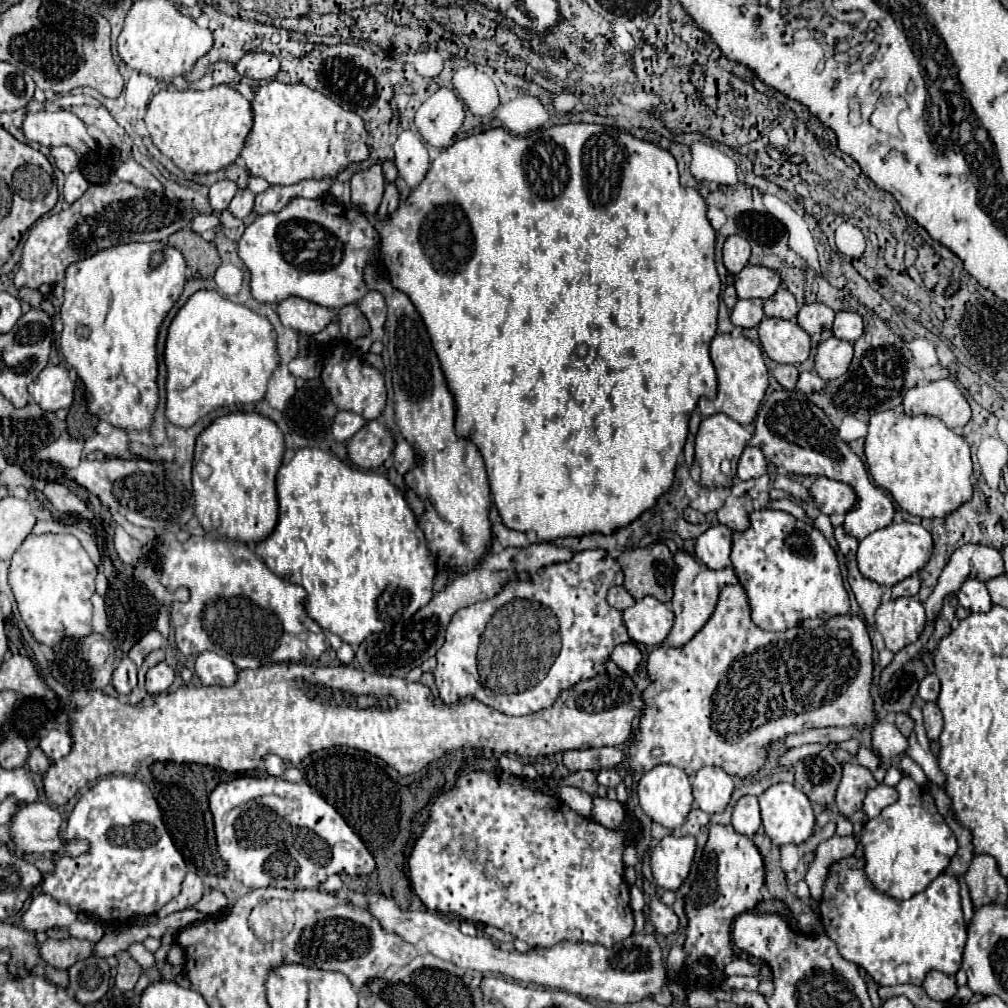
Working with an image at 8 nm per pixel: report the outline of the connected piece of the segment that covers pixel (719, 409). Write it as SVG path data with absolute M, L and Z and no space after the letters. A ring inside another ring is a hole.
M723 333L723 335L715 335L711 341L711 361L717 369L719 393L713 401L709 399L699 401L697 407L699 407L701 417L705 419L715 413L725 413L741 425L753 423L757 409L765 397L765 389L767 389L767 367L765 367L761 349L743 335Z

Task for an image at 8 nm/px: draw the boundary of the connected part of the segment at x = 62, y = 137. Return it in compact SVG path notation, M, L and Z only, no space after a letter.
M37 111L27 113L23 121L23 133L29 141L45 147L69 145L81 157L97 151L97 141L87 133L85 123L69 111Z

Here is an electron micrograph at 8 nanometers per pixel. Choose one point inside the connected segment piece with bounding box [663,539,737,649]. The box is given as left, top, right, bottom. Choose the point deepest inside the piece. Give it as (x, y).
(696, 589)

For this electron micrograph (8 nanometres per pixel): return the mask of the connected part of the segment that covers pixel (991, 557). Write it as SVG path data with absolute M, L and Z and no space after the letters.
M963 545L963 547L959 547L951 555L943 573L939 575L937 587L933 589L933 593L925 601L929 625L937 619L941 605L943 605L943 597L957 593L959 587L967 579L987 581L987 579L995 579L999 575L1003 575L1003 557L997 549L985 547L985 545Z

